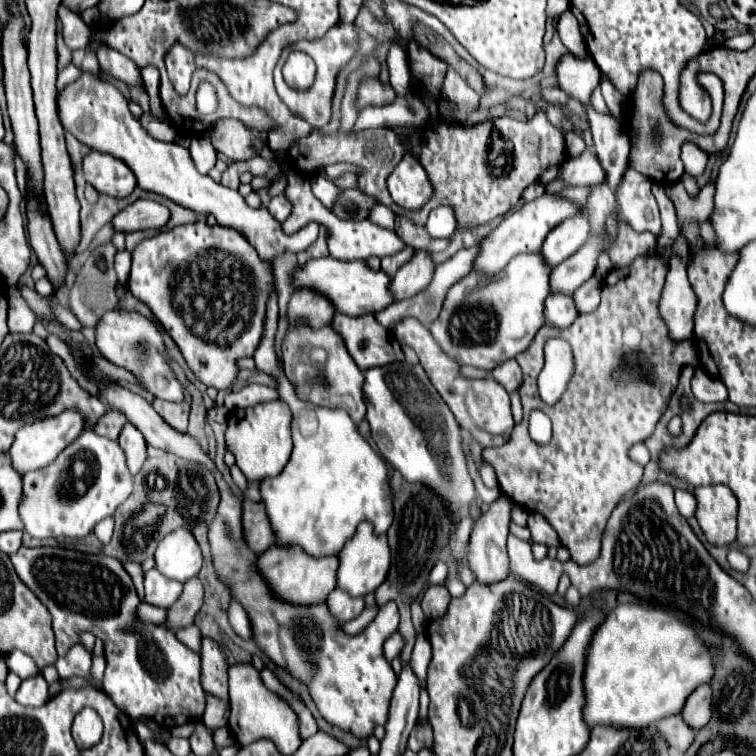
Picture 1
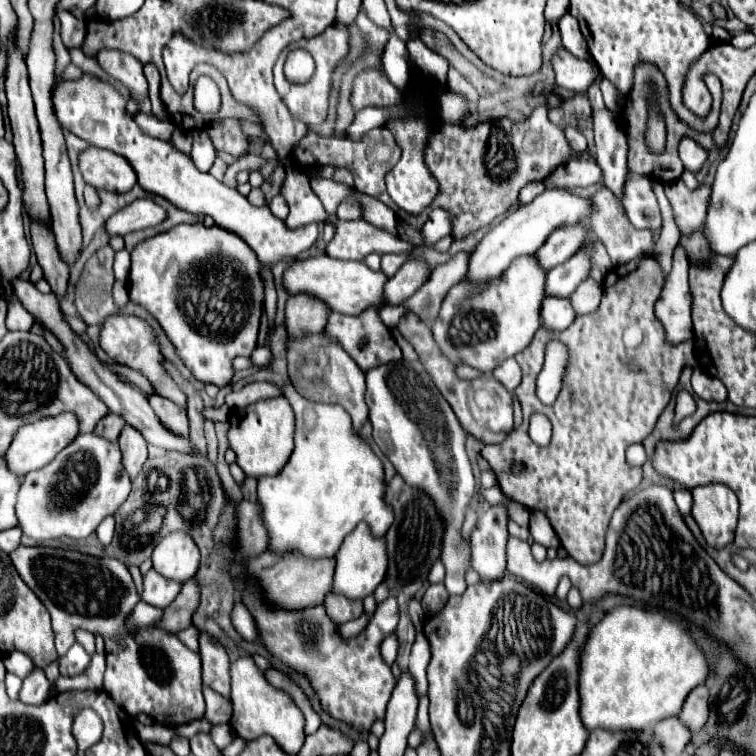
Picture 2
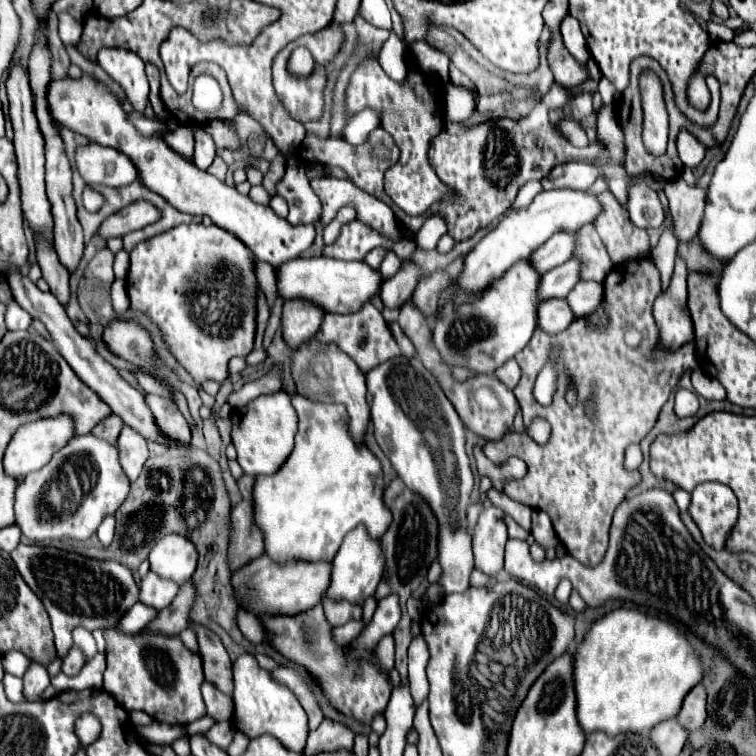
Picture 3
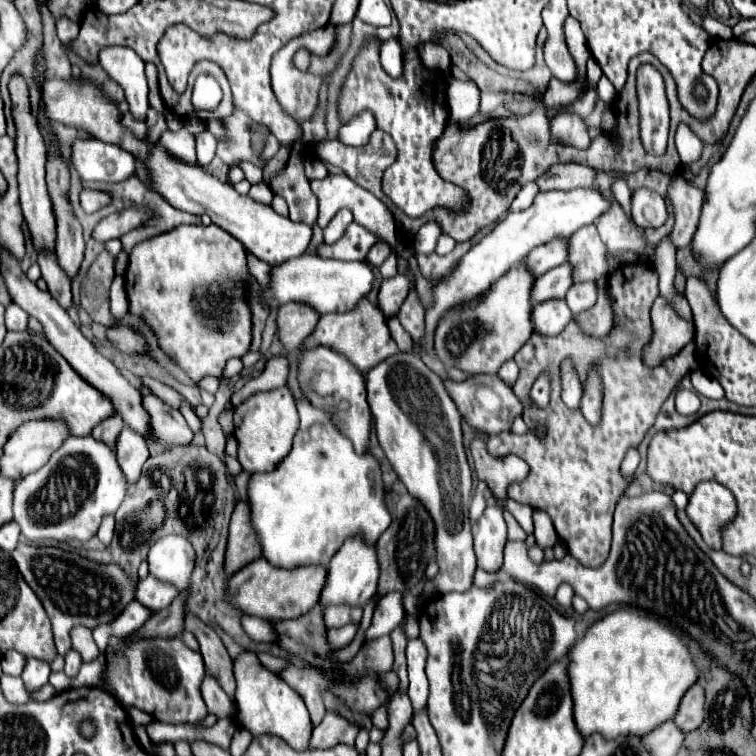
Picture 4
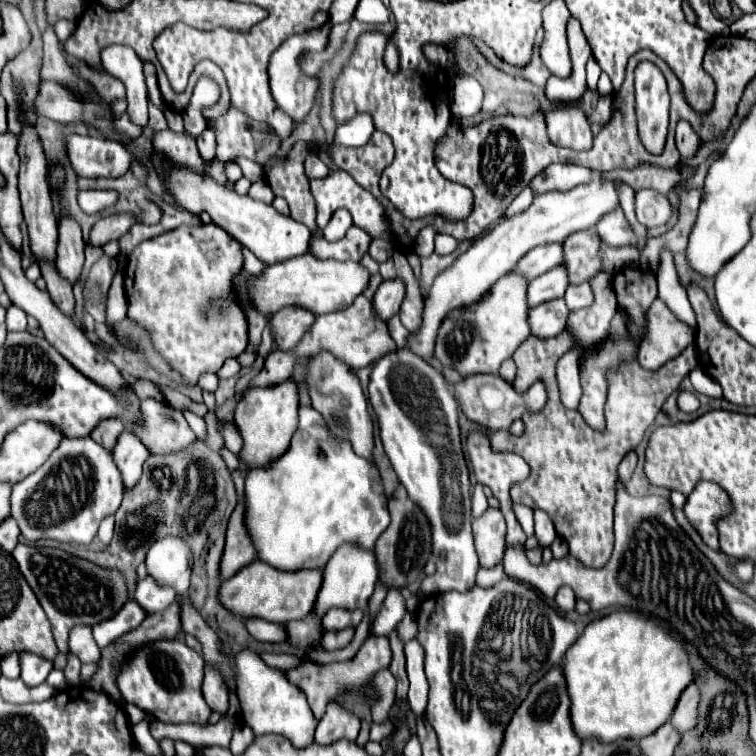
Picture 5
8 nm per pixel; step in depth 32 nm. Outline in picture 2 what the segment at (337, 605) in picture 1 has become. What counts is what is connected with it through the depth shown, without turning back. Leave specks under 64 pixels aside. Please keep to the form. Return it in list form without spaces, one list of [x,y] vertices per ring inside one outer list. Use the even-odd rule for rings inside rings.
[[[332,592],[324,600],[328,616],[340,626],[348,620],[358,618],[364,611],[361,600],[344,600],[344,596],[332,596]]]

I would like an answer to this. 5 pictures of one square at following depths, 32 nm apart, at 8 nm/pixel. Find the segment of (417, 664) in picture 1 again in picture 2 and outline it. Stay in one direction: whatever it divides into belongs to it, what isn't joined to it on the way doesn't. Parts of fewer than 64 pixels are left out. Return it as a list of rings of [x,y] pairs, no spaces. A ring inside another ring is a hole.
[[[416,634],[416,642],[412,646],[408,670],[416,680],[418,696],[426,694],[426,690],[428,690],[428,682],[426,682],[426,666],[428,666],[428,662],[430,662],[430,644],[428,644],[424,634]]]

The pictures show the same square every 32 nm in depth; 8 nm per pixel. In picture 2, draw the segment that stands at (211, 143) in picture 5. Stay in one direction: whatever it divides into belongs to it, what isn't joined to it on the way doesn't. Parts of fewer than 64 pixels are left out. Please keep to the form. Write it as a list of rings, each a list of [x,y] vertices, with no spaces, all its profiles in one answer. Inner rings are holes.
[[[204,130],[194,132],[192,138],[194,142],[192,142],[190,158],[194,160],[196,168],[200,168],[200,172],[208,172],[216,160],[216,148],[212,146],[212,140]]]

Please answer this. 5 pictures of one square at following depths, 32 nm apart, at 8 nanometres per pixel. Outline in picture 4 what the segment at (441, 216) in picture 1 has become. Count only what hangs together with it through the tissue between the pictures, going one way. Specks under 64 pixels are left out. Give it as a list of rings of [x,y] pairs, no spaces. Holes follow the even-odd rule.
[[[428,220],[414,237],[414,249],[417,253],[430,254],[435,250],[442,228],[436,220]]]

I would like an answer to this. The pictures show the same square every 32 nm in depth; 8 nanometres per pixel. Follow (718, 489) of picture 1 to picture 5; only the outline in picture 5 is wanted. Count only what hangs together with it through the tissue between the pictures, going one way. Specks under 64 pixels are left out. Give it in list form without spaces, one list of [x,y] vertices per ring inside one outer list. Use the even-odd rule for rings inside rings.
[[[698,482],[694,492],[688,496],[684,512],[702,540],[712,550],[720,550],[716,522],[732,512],[732,500],[728,492],[716,482]]]

